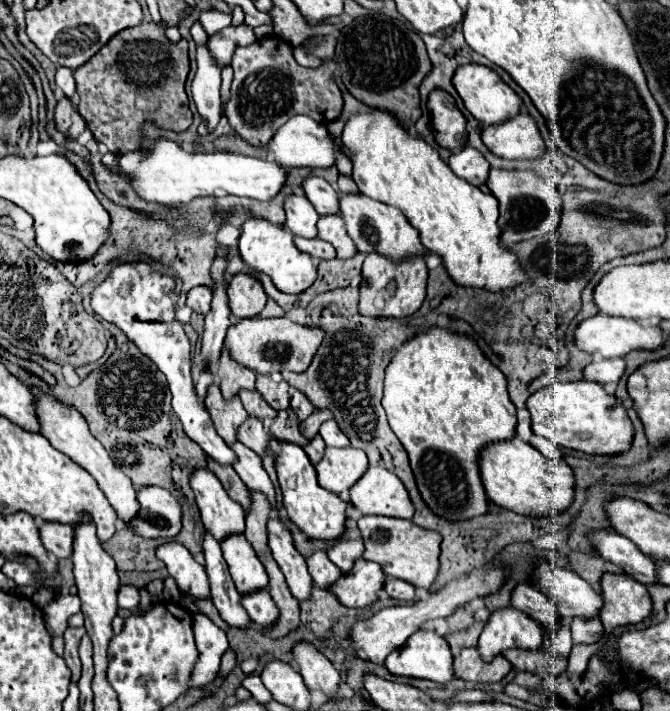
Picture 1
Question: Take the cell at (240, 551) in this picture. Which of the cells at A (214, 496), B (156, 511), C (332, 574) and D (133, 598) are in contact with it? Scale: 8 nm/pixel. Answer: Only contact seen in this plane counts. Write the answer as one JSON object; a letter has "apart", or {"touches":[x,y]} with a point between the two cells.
{"A":{"touches":[232,535]},"B":"apart","C":"apart","D":"apart"}

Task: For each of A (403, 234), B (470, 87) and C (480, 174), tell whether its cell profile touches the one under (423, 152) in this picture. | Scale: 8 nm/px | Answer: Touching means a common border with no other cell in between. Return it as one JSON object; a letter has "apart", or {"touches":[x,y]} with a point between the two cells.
{"A":{"touches":[403,215]},"B":"apart","C":{"touches":[460,177]}}

